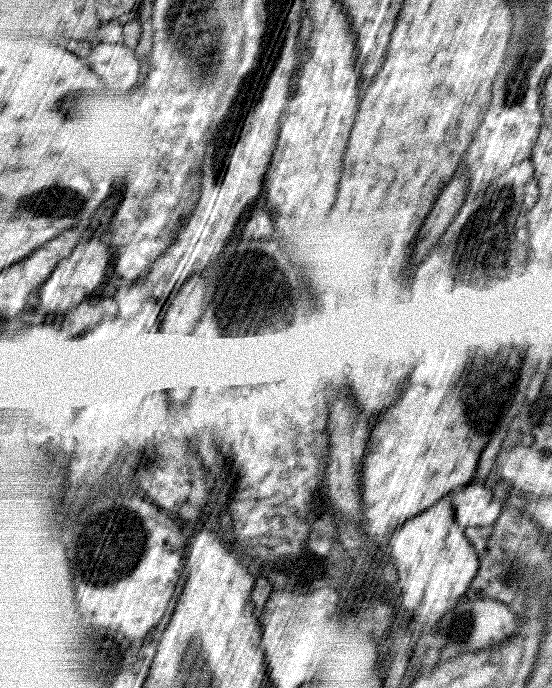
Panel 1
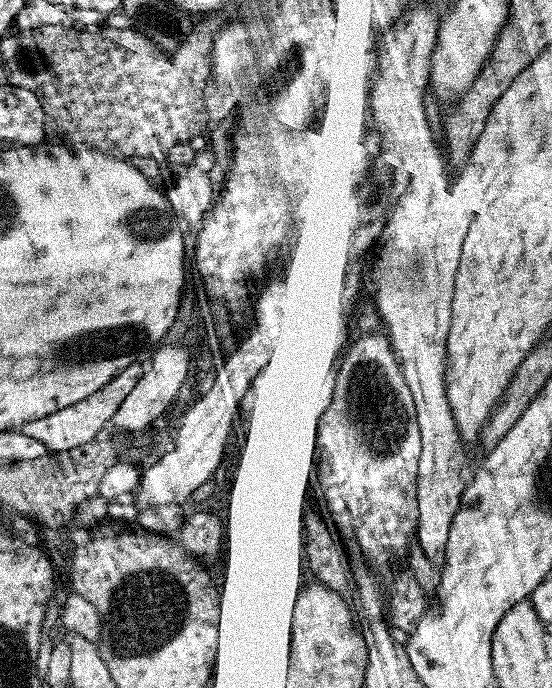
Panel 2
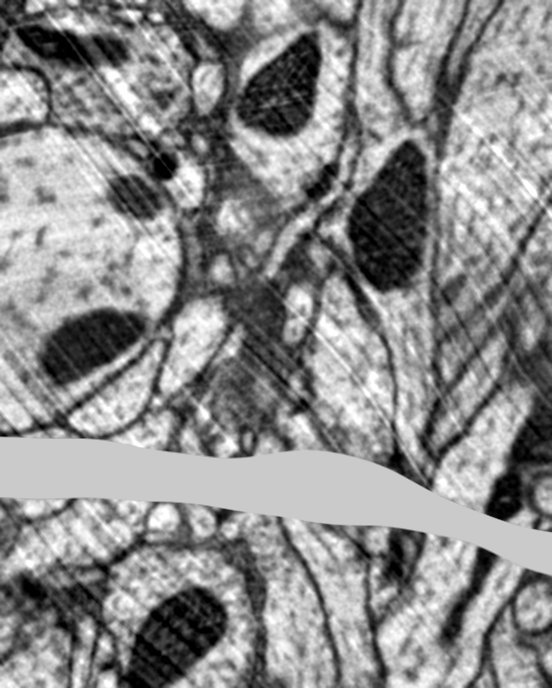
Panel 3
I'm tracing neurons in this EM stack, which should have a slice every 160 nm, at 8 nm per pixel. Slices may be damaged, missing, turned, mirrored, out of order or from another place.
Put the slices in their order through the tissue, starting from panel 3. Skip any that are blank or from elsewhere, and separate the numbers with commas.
3, 2, 1

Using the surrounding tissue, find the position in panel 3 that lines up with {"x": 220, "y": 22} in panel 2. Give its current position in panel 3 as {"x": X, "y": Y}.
{"x": 234, "y": 20}

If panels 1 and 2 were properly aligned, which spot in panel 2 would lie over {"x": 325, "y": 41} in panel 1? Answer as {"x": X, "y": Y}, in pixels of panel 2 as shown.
{"x": 409, "y": 152}

